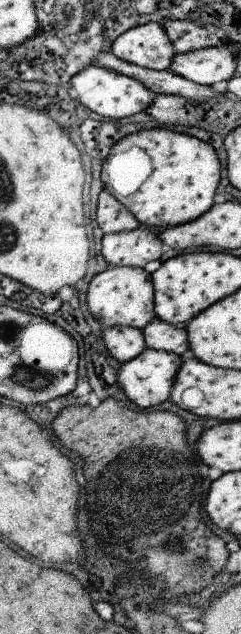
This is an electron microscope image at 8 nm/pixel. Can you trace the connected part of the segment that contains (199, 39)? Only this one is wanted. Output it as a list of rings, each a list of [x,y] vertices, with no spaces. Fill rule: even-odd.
[[[168,20],[162,26],[175,44],[176,54],[211,47],[219,48],[225,44],[224,37],[215,29],[196,21]]]

